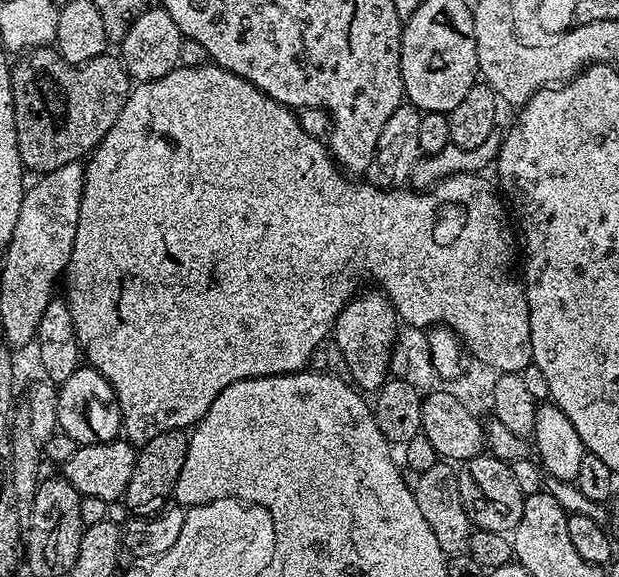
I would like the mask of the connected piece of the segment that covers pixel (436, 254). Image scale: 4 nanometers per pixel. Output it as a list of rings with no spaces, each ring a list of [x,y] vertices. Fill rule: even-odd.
[[[215,64],[179,65],[158,80],[133,85],[122,112],[118,112],[118,120],[114,120],[114,128],[106,132],[84,167],[78,232],[66,271],[66,301],[70,316],[74,316],[74,332],[87,365],[106,376],[116,389],[123,437],[139,448],[154,440],[154,436],[162,436],[162,432],[187,431],[206,416],[222,388],[230,388],[230,384],[238,380],[295,374],[305,369],[309,365],[308,357],[323,347],[325,339],[333,333],[342,308],[356,297],[363,282],[373,282],[376,285],[373,287],[392,301],[397,319],[403,325],[448,327],[477,363],[489,365],[502,374],[527,371],[532,366],[532,347],[528,345],[530,312],[518,273],[518,246],[512,243],[509,211],[497,187],[493,183],[492,186],[479,173],[450,175],[427,192],[411,188],[380,189],[364,180],[353,180],[336,165],[321,139],[302,132],[289,107],[263,94],[242,76]]]

